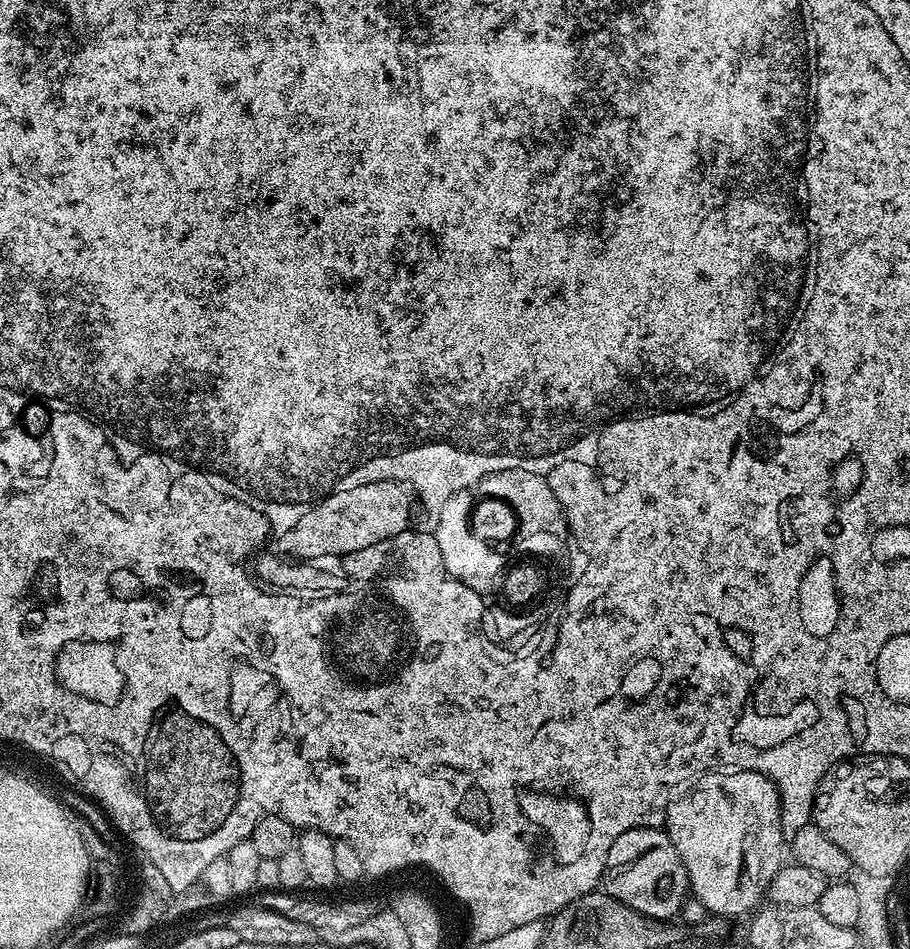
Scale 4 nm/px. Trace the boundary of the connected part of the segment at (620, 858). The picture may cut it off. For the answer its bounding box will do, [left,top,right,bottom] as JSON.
[604,828,690,921]

